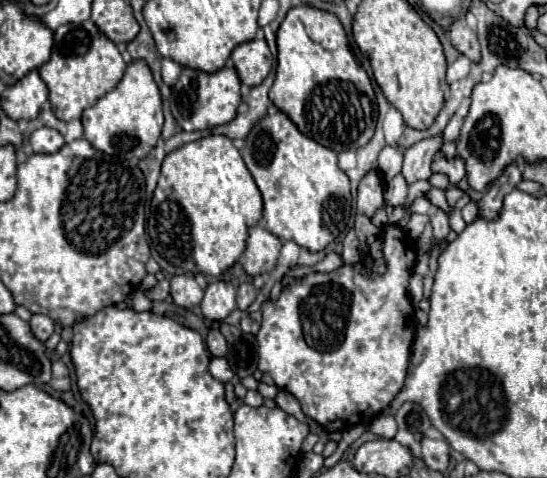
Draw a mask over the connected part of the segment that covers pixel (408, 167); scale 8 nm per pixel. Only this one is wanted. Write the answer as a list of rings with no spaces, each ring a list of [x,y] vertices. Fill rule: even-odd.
[[[433,135],[427,137],[415,145],[411,145],[405,151],[405,161],[403,161],[403,175],[407,179],[407,183],[415,183],[419,179],[429,179],[433,175],[431,171],[431,159],[433,155],[441,149],[443,145],[443,135]]]

